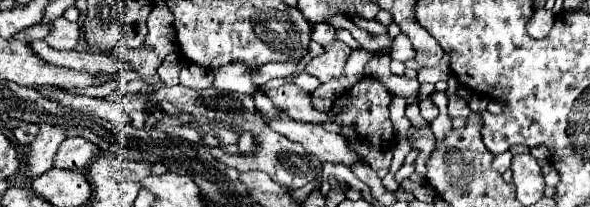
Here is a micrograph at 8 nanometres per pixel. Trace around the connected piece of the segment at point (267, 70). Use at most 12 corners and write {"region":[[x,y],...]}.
{"region":[[300,59],[266,63],[254,69],[252,81],[260,87],[270,79],[288,79]]}

